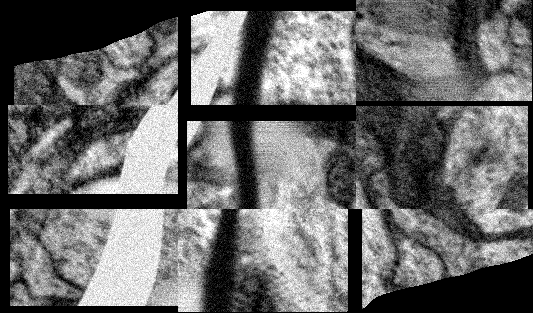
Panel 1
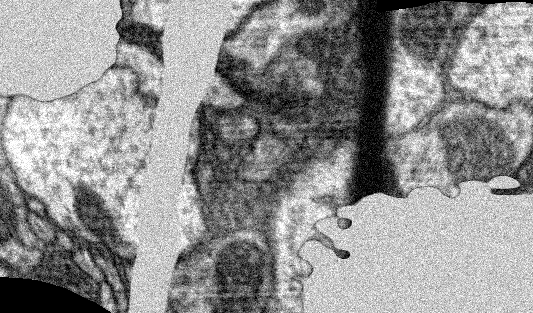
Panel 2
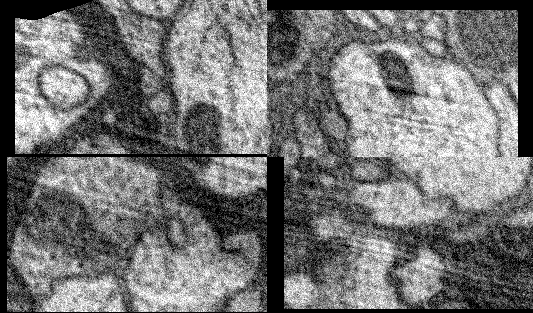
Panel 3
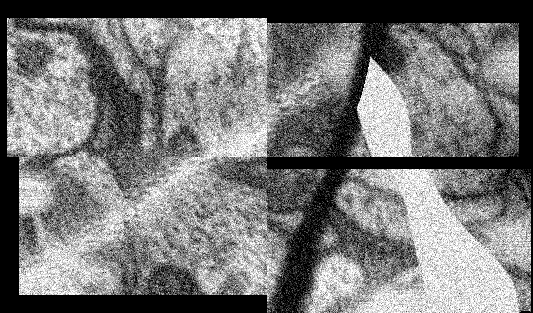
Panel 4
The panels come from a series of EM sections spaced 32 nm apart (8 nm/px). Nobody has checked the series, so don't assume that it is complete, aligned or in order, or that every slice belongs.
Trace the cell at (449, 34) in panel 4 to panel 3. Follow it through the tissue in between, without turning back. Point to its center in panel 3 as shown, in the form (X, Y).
(436, 27)

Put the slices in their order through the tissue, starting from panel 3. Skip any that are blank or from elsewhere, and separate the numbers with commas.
3, 2, 1, 4

